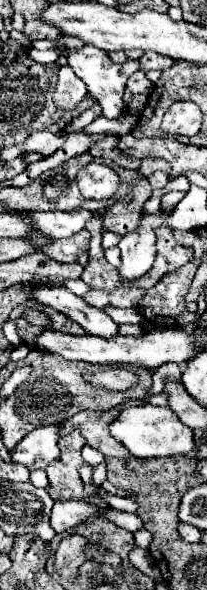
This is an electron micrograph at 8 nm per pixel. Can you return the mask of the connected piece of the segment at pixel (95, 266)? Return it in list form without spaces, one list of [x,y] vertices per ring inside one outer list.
[[[95,215],[85,225],[85,229],[91,233],[91,243],[89,243],[89,261],[83,269],[81,279],[89,287],[113,291],[113,289],[119,287],[119,273],[103,257],[103,247],[101,247],[103,225],[101,225],[101,221],[103,221],[103,217]]]

